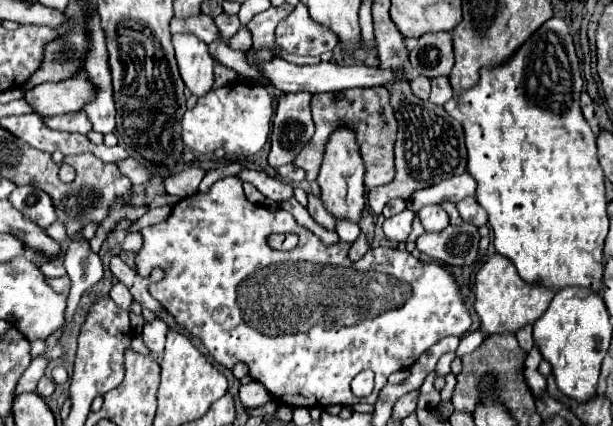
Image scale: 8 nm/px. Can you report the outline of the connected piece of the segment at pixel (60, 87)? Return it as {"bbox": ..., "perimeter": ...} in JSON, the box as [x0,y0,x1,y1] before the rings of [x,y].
{"bbox":[24,75,92,117],"perimeter":[[[84,75],[60,81],[60,83],[40,83],[32,89],[24,89],[24,99],[42,117],[52,117],[60,113],[80,111],[88,99],[92,99],[92,83]]]}

